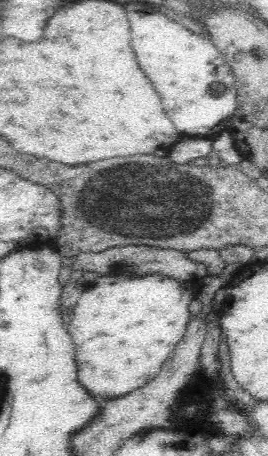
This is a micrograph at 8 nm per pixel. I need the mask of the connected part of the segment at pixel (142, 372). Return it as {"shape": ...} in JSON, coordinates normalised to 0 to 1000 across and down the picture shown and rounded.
{"shape":[[[552,601],[537,610],[433,610],[429,603],[366,605],[354,618],[328,625],[276,675],[276,697],[261,706],[261,737],[284,759],[284,789],[291,789],[291,833],[299,842],[358,868],[425,875],[534,846],[560,829],[575,829],[582,811],[604,807],[619,781],[642,772],[657,750],[694,732],[709,706],[701,673],[709,660],[731,654],[687,618]]]}

